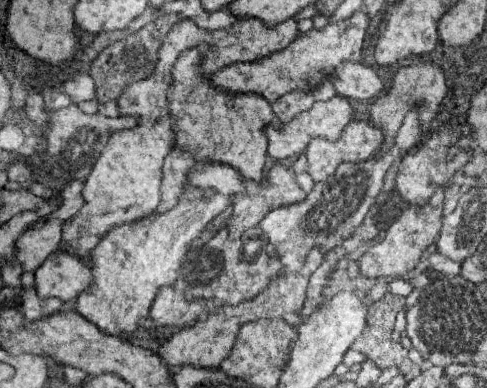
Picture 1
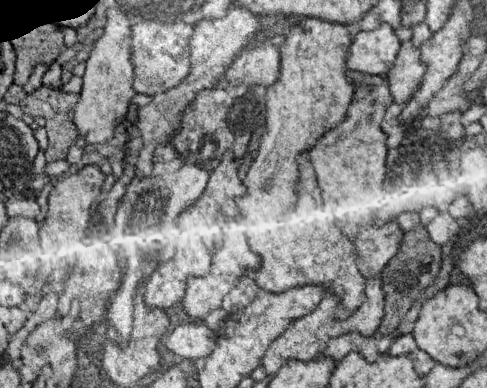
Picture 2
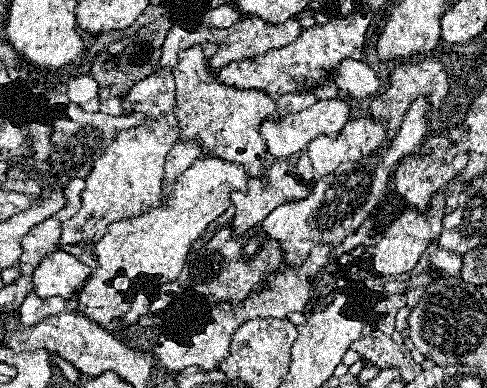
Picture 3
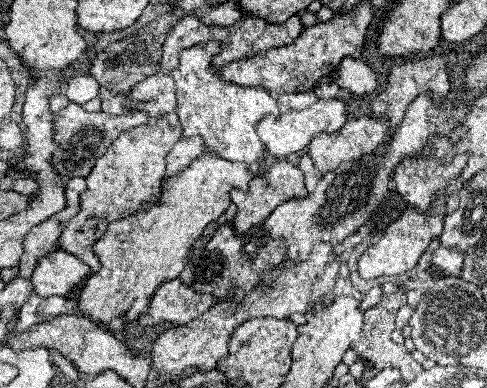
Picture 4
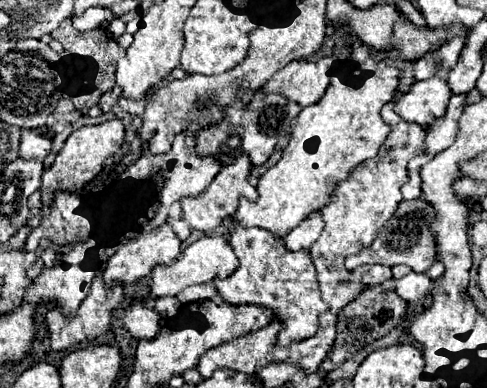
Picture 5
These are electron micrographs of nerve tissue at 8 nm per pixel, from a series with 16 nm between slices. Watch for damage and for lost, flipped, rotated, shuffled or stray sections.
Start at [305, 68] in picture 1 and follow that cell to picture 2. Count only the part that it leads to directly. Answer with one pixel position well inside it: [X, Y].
[239, 347]

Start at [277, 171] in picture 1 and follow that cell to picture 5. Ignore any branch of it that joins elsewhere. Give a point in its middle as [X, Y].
[204, 212]

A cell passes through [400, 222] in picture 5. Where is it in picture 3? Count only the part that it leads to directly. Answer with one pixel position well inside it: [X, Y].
[82, 138]

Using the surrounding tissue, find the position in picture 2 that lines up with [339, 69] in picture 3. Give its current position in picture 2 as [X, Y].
[211, 344]

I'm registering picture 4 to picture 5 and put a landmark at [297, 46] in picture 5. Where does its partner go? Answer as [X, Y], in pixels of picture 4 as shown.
[179, 338]

